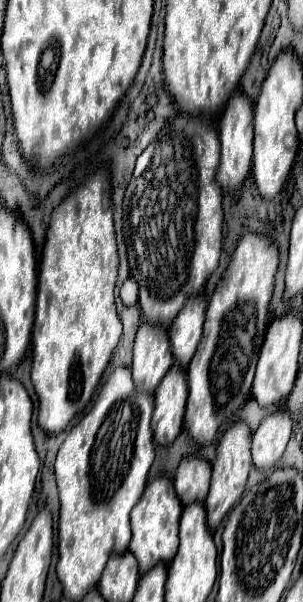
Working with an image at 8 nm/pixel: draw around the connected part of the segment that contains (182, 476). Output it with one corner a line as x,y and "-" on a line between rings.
183,459
175,473
175,491
181,503
191,505
193,501
205,501
209,493
209,479
211,465
205,459

